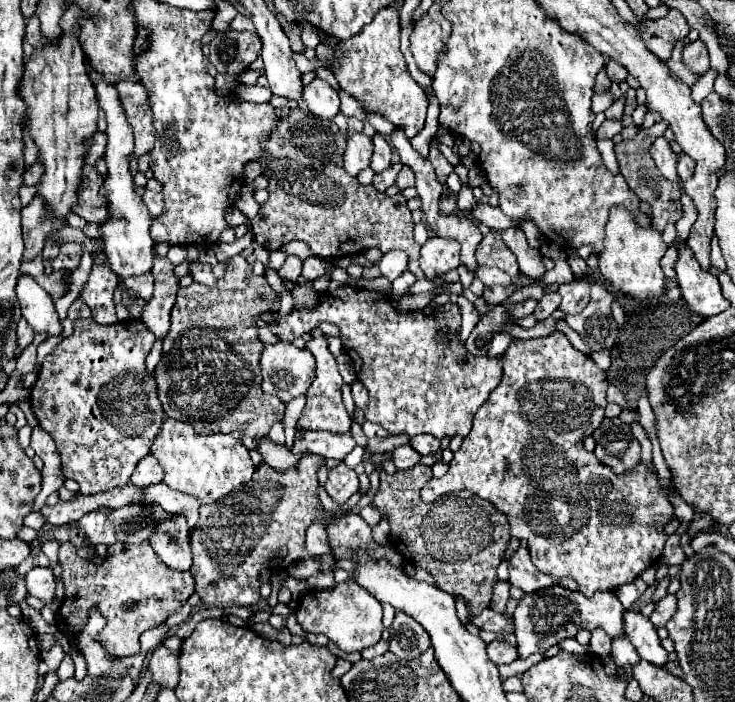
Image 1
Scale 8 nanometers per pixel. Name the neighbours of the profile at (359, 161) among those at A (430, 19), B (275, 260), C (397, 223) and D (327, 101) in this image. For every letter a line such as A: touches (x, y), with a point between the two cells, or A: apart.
A: apart
B: apart
C: touches (344, 157)
D: apart

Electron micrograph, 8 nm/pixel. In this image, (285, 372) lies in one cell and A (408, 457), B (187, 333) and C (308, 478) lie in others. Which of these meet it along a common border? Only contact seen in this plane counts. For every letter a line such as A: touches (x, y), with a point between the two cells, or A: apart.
A: apart
B: touches (262, 378)
C: apart

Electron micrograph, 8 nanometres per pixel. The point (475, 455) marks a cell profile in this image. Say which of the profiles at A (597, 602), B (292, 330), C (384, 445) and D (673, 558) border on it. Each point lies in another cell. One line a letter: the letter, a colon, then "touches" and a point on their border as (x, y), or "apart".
A: touches (594, 592)
B: touches (487, 398)
C: apart
D: touches (662, 550)

